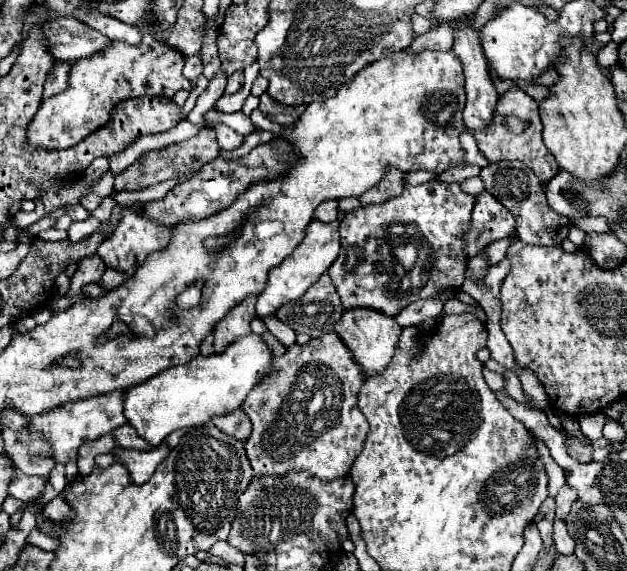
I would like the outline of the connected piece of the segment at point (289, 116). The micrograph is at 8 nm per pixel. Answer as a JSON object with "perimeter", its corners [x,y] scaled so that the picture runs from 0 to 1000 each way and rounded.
{"perimeter":[[[426,161],[416,168],[416,182],[413,182],[413,193],[419,200],[426,200],[429,210],[448,217],[448,221],[458,221],[458,217],[467,217],[480,196],[483,196],[483,186],[445,186],[445,179],[439,179]]]}

